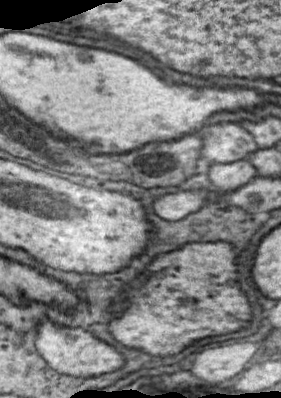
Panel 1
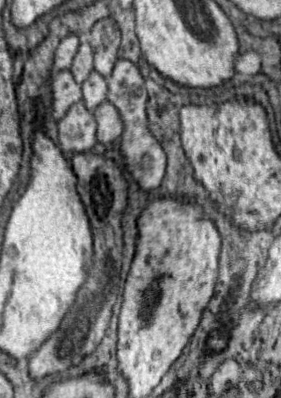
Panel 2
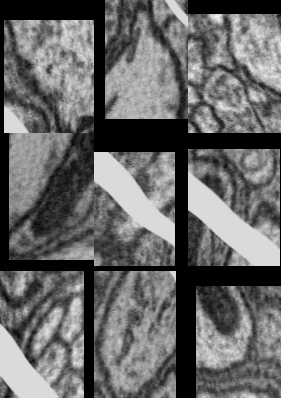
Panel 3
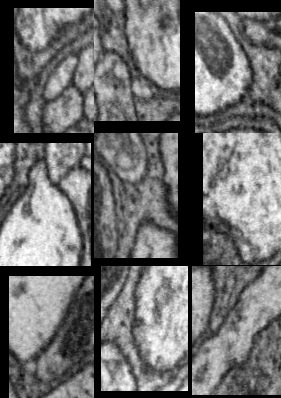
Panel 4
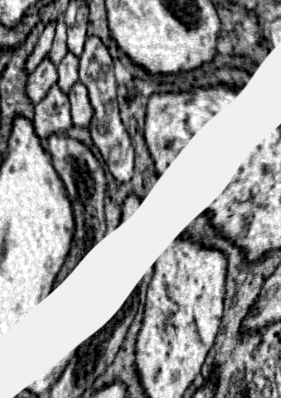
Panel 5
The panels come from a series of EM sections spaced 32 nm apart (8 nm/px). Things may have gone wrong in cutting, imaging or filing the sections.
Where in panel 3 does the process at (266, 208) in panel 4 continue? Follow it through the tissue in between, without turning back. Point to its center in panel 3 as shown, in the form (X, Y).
(62, 39)

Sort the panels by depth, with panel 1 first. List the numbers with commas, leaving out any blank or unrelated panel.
1, 2, 5, 3, 4

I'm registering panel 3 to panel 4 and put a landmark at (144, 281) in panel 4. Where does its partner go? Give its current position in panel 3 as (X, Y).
(119, 302)

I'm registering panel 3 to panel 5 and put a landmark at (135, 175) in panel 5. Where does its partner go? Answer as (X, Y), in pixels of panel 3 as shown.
(274, 179)

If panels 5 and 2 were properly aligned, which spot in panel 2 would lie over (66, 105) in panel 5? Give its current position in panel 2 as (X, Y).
(89, 127)

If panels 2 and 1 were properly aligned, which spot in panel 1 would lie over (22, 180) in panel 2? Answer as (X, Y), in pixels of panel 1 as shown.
(169, 74)

